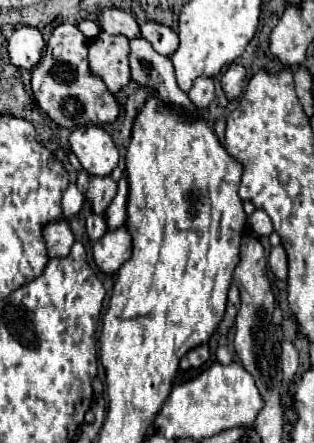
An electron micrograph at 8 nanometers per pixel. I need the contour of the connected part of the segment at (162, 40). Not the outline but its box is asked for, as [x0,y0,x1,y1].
[141,21,179,57]

